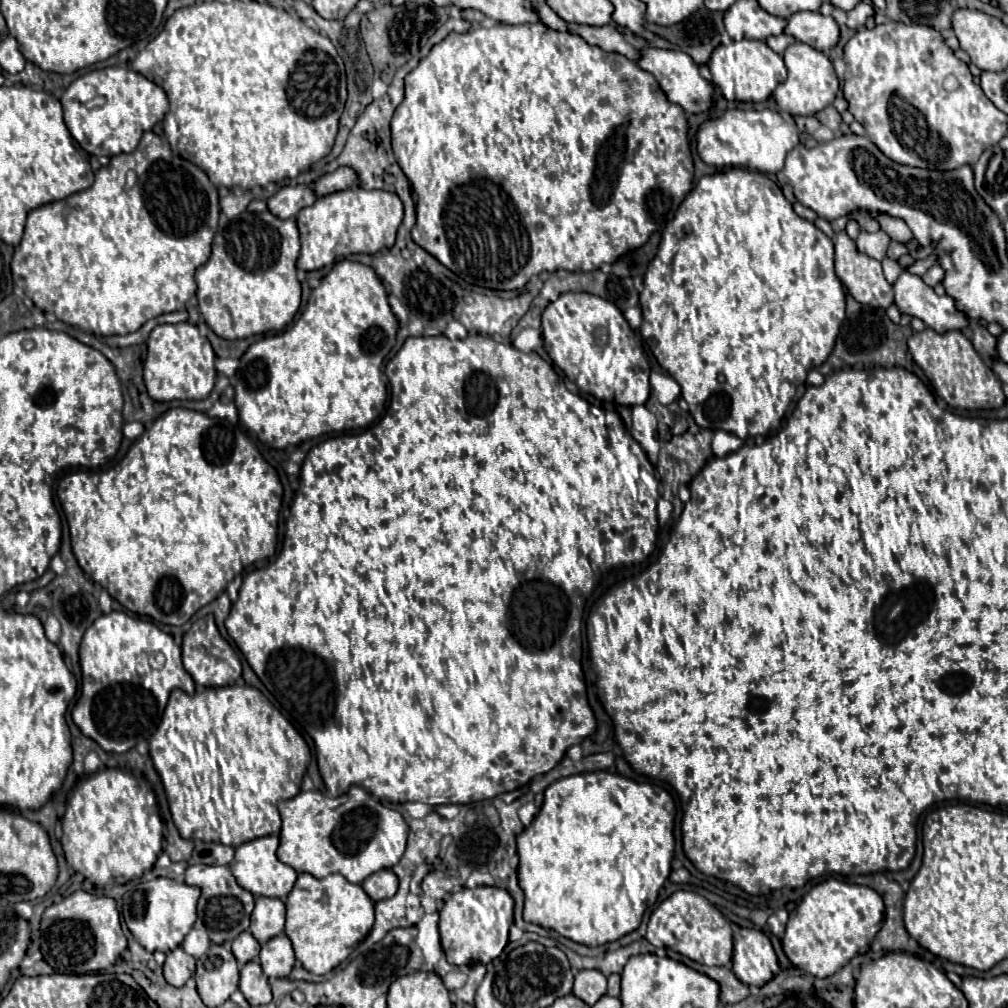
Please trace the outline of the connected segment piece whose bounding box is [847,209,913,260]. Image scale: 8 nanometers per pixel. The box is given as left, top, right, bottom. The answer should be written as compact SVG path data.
M862 209L847 217L857 221L857 214L873 218L873 220L879 222L879 230L882 228L891 238L892 244L889 247L889 258L898 260L903 255L903 245L906 245L913 238L913 234L907 224L903 220L891 217L885 213L869 212Z

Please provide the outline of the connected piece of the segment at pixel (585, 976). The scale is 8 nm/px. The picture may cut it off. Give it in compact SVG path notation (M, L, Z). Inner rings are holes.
M581 970L575 976L573 994L587 1006L593 1006L607 992L607 978L599 970Z

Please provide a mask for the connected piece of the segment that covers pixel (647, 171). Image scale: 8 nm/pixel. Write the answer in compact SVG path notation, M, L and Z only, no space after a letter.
M486 18L480 28L463 34L451 32L445 40L435 44L417 68L405 76L405 98L393 114L391 138L397 164L409 178L417 198L413 240L465 282L491 290L521 290L531 276L537 276L543 270L555 272L563 268L569 272L593 272L603 264L613 264L629 250L647 244L651 234L659 228L659 224L655 224L655 194L663 196L667 220L671 220L683 198L693 188L695 168L685 110L667 100L655 76L623 54L603 52L601 48L587 44L581 36L551 30L543 22L518 26Z

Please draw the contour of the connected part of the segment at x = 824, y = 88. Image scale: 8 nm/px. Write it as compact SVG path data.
M795 42L793 46L789 46L785 50L783 60L789 70L789 76L773 92L781 112L789 112L791 116L811 116L811 114L817 114L819 110L823 110L825 106L833 104L833 100L839 92L839 80L835 76L831 60L823 52L811 48L809 44Z

